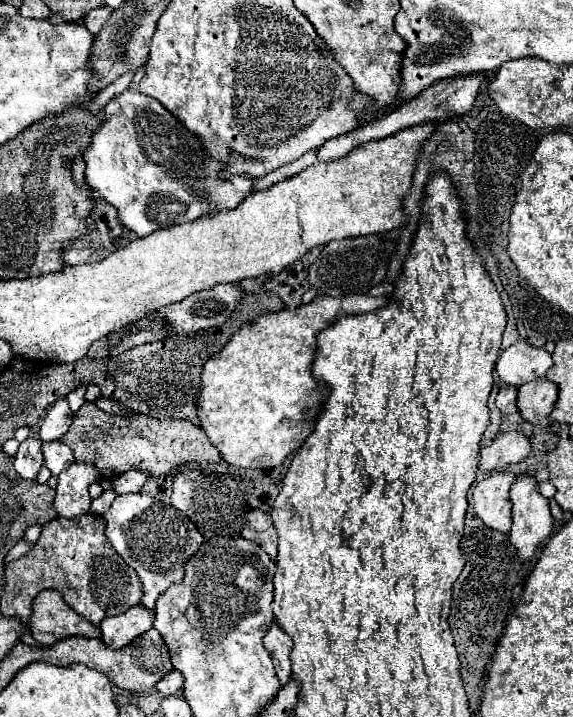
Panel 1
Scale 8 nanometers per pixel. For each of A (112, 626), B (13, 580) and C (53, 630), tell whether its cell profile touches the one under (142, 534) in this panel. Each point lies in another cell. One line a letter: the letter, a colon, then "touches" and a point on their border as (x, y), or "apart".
A: touches (146, 607)
B: touches (123, 558)
C: apart

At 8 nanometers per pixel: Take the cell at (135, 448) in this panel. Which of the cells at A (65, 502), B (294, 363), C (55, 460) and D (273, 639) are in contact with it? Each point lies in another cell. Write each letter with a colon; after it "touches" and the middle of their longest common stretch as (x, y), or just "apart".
A: touches (93, 465)
B: touches (210, 441)
C: touches (70, 449)
D: apart

